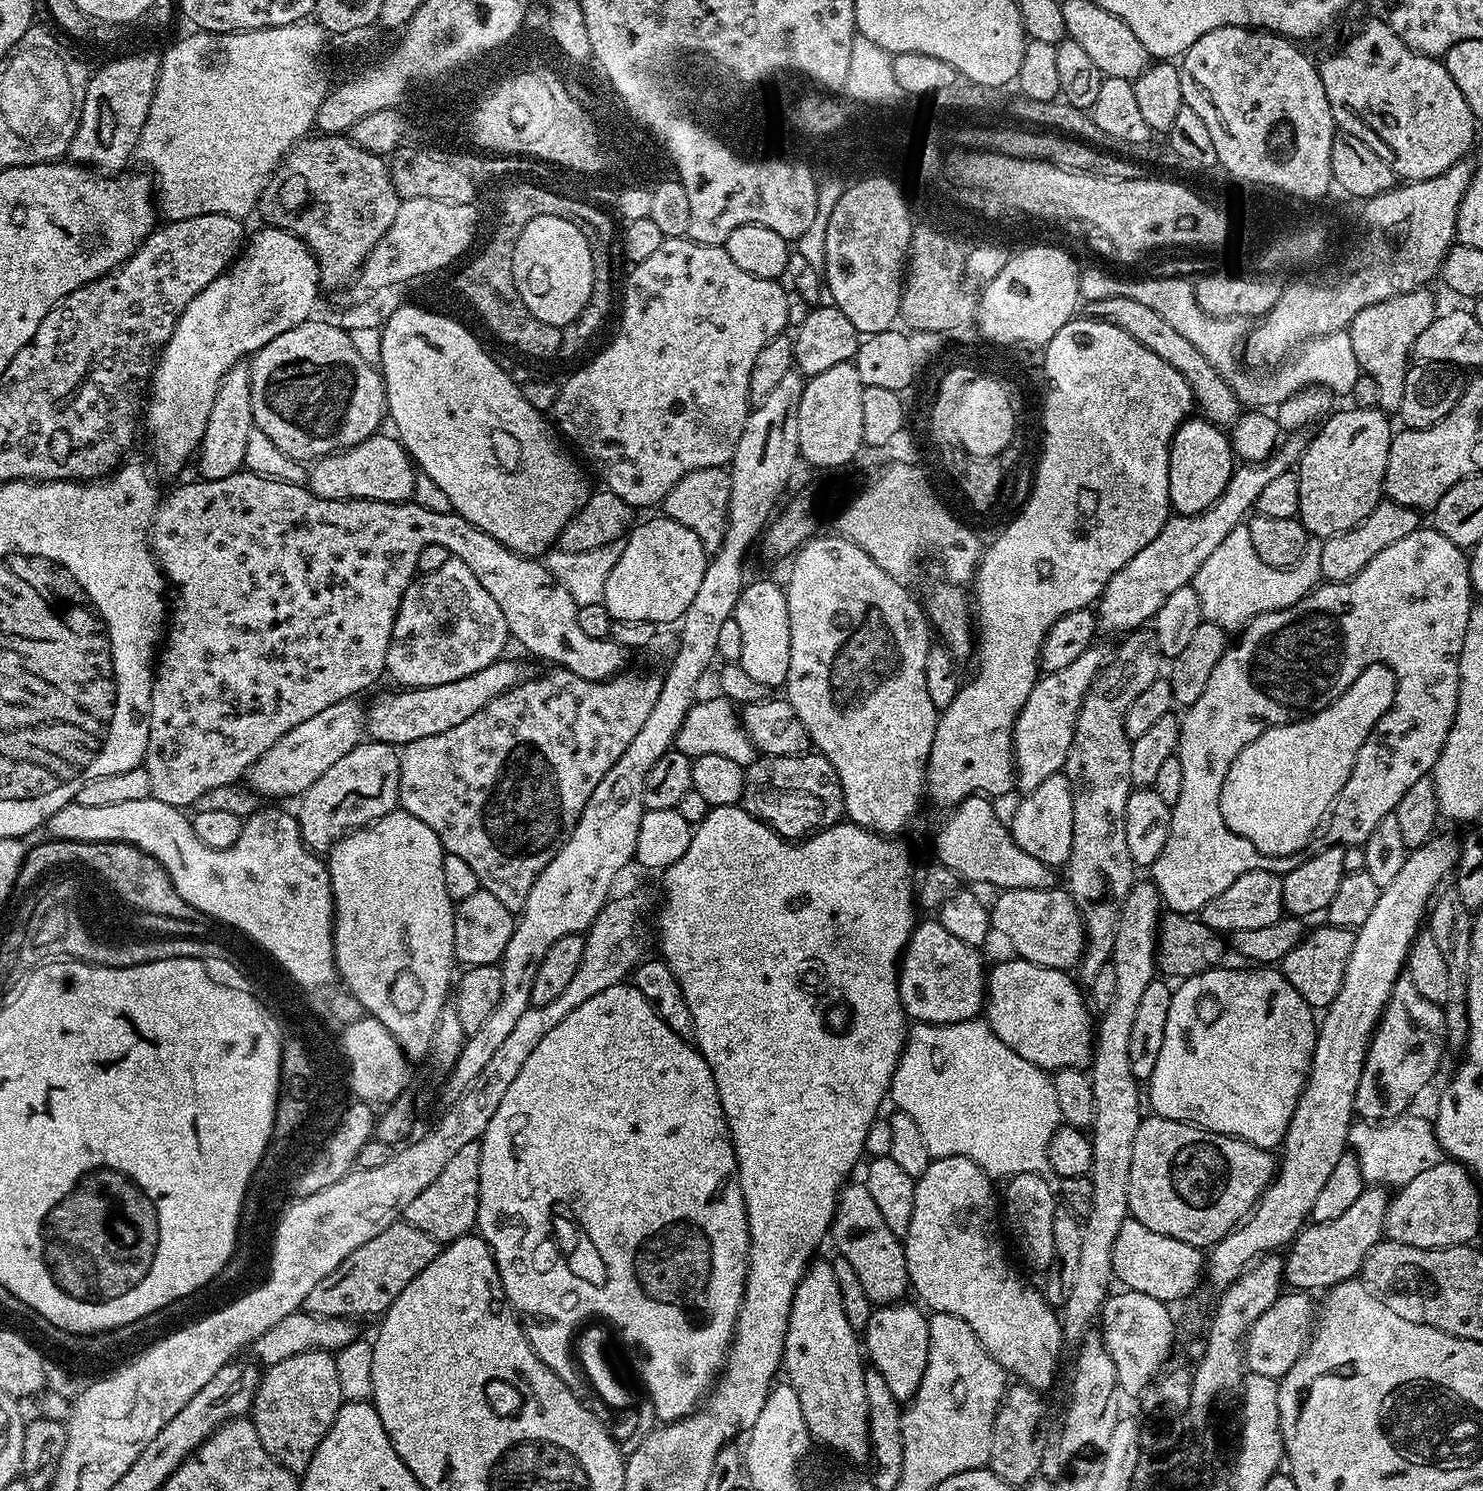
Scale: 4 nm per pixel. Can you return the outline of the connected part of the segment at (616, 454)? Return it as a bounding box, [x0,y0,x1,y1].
[551,236,788,510]

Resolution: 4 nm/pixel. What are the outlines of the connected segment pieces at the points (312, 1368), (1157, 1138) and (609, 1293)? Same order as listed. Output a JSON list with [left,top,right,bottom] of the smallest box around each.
[[250,1350,341,1474],[1128,1114,1278,1250],[476,982,750,1422]]

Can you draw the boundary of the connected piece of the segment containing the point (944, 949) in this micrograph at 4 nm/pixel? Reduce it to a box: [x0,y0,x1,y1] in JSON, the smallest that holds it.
[898,919,986,1024]

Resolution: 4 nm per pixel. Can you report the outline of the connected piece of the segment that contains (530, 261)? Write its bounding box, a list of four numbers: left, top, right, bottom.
[514,214,594,329]

